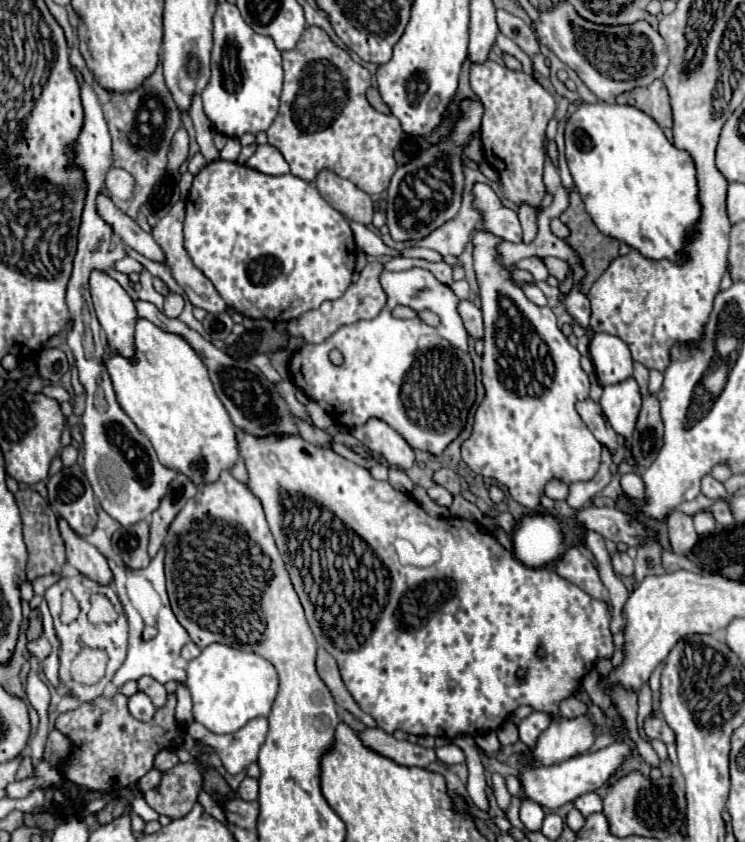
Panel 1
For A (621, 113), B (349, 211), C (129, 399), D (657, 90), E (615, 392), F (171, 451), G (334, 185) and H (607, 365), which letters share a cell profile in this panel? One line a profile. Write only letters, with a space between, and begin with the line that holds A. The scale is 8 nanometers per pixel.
A
B G
C F
D
E
H

